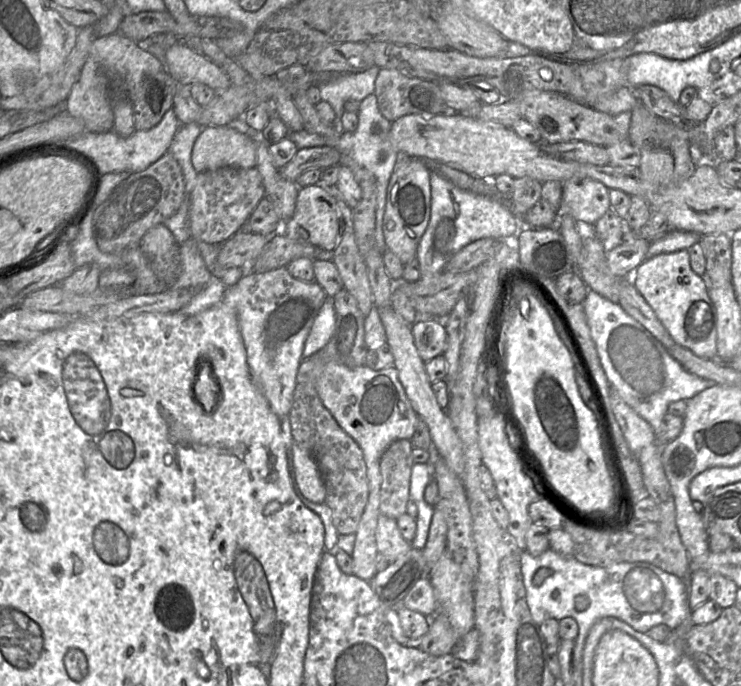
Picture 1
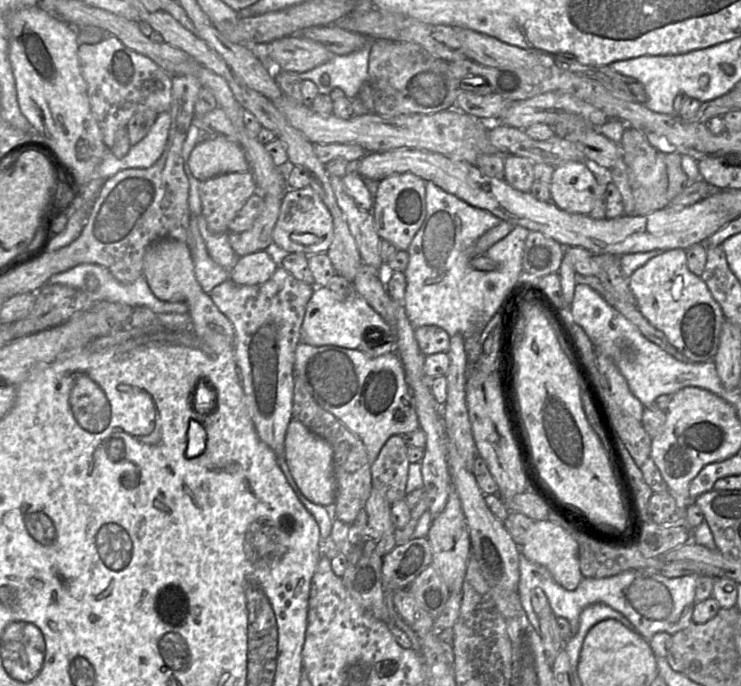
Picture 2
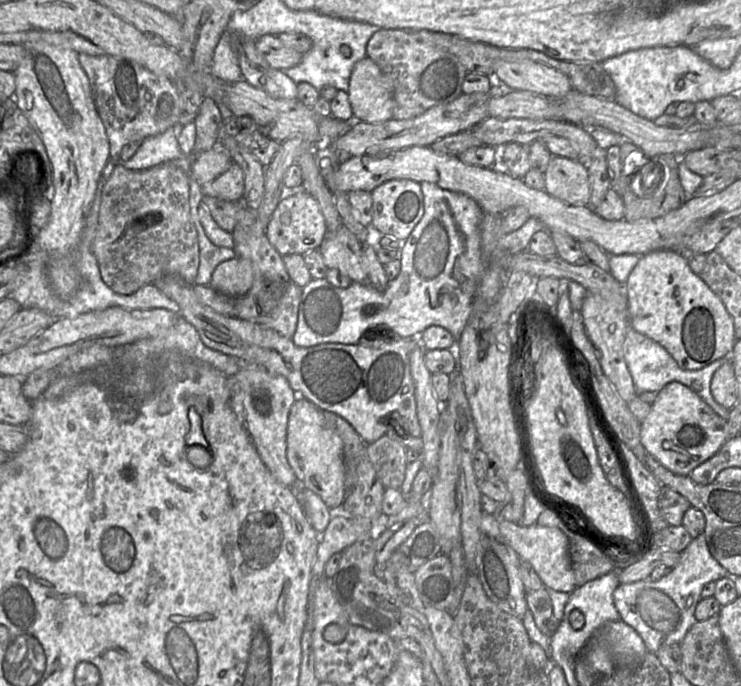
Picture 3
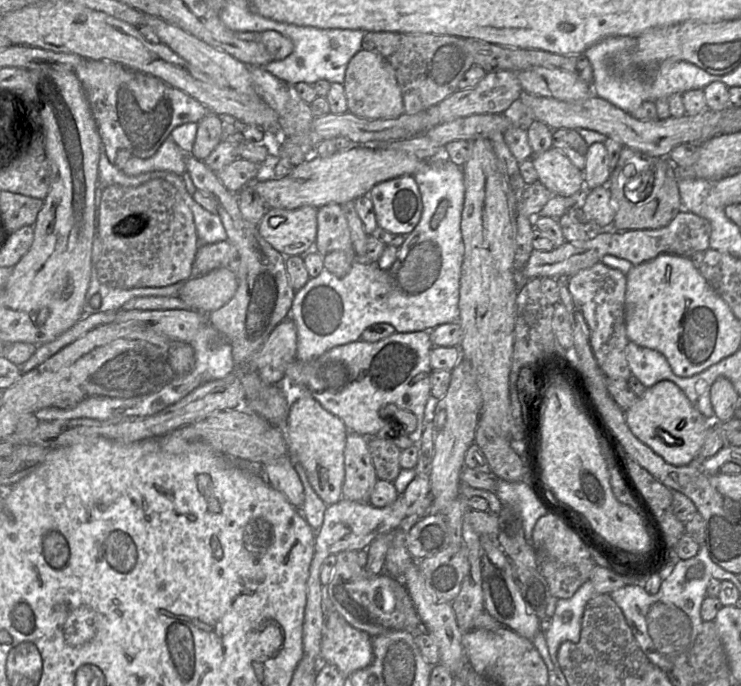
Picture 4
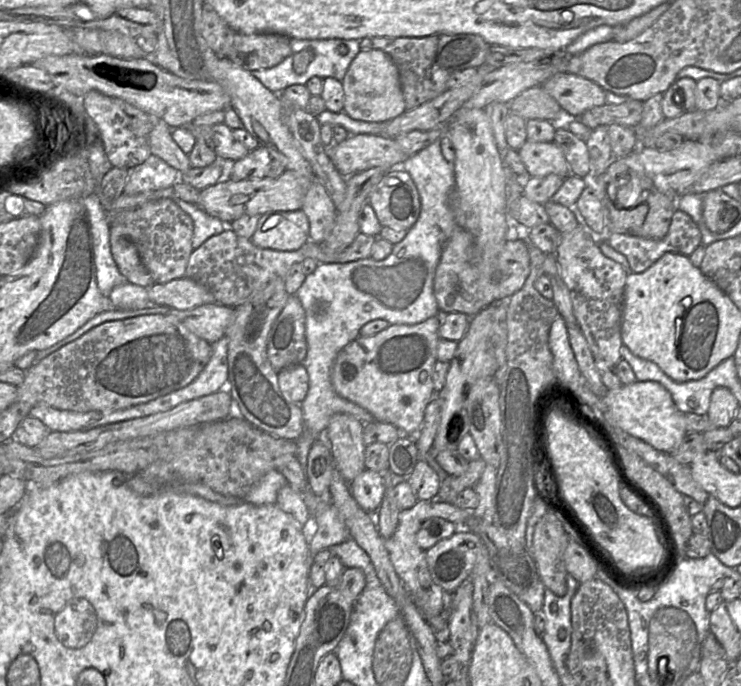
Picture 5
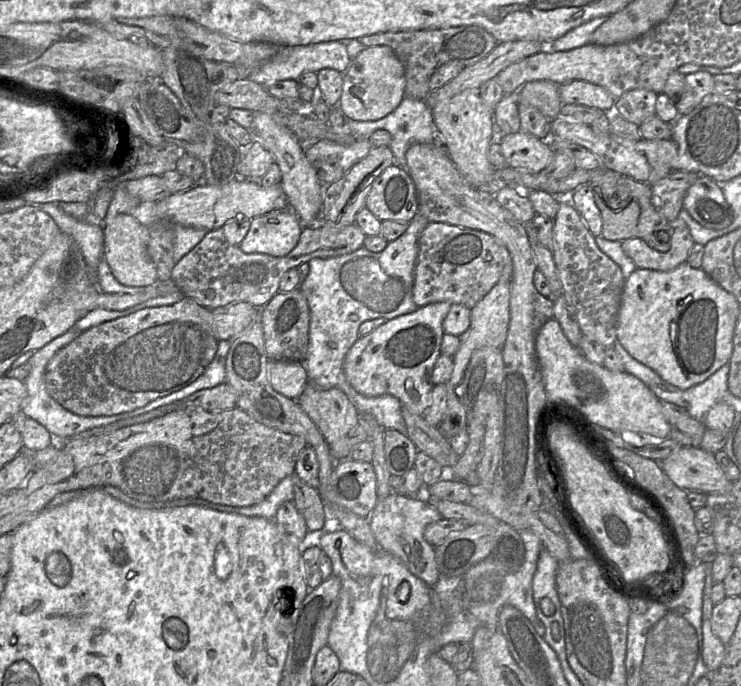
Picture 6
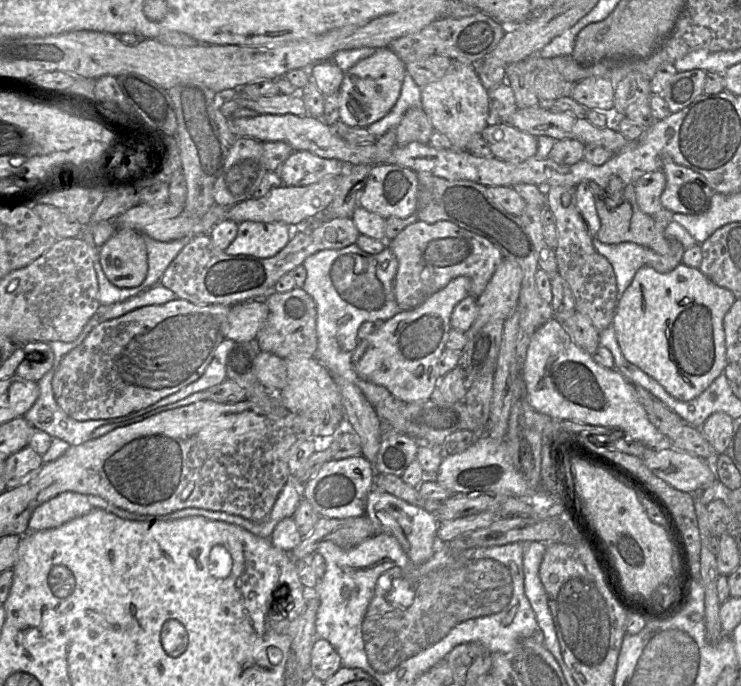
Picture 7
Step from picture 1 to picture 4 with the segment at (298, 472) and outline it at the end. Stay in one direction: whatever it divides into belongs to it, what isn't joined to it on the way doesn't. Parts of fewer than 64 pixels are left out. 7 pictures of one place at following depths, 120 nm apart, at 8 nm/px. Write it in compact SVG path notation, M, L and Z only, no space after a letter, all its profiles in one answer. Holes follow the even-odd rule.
M310 394L292 395L286 423L289 457L292 463L298 462L302 465L311 487L328 506L343 499L344 448L348 432L342 420L325 410Z

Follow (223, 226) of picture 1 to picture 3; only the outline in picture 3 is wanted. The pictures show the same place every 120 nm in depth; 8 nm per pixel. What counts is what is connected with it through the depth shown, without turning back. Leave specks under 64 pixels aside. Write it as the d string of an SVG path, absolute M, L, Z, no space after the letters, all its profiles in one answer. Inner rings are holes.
M233 162L230 168L218 176L212 183L202 186L203 195L216 197L227 202L241 201L244 193L244 173L241 167Z

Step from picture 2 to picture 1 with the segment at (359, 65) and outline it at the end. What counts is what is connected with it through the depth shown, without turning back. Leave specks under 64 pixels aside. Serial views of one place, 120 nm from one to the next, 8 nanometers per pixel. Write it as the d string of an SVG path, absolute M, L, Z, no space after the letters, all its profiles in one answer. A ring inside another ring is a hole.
M374 65L364 72L340 74L318 85L321 99L331 105L336 120L339 120L345 112L346 101L353 100L360 103L374 93L379 71L380 68Z

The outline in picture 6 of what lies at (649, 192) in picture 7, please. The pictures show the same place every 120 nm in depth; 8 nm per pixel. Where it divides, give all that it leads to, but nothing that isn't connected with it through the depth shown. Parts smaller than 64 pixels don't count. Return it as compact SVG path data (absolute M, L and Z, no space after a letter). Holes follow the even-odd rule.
M677 170L656 183L649 184L653 205L669 222L678 218L685 195L699 176L695 172Z

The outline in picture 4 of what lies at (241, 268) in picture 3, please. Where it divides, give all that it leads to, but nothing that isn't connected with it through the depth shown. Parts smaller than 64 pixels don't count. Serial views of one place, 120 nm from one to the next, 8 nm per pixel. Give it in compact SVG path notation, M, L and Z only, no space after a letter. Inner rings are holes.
M226 268L185 281L178 294L191 309L210 314L226 305L238 289L236 275Z

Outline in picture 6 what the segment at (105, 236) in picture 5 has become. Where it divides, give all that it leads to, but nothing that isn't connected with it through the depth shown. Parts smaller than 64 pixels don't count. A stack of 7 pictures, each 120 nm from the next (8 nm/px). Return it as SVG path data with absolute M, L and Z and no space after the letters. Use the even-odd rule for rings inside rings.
M33 203L28 205L44 211L52 217L60 231L68 235L78 246L91 273L96 273L103 257L104 232L103 226L81 222L65 213L58 203Z

